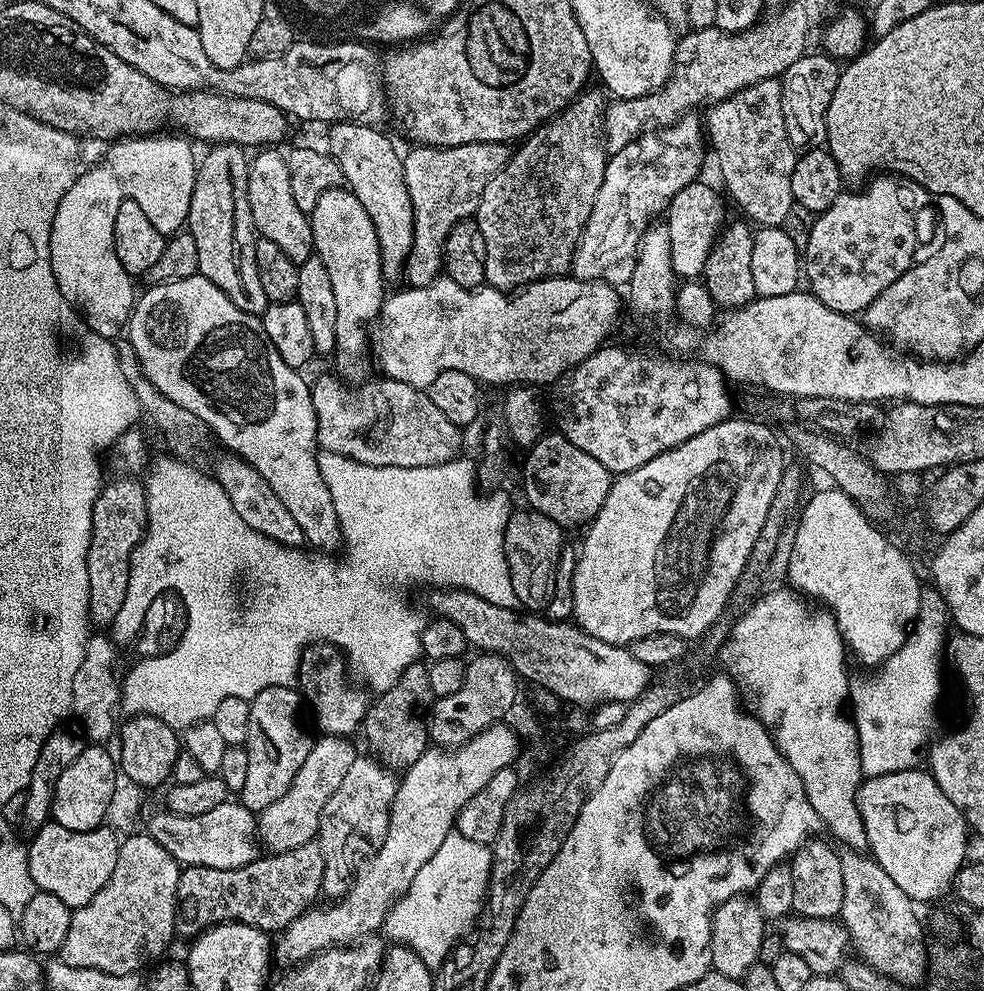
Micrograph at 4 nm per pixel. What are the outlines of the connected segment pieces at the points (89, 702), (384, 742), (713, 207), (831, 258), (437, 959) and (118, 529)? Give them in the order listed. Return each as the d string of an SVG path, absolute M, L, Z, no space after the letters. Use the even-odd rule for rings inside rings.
M92 634L88 637L88 644L84 647L82 666L78 666L78 674L72 679L72 710L71 715L76 716L80 723L79 731L85 741L103 745L117 735L118 719L116 712L121 711L120 686L121 673L116 673L116 648L111 635Z
M417 662L408 666L396 684L379 693L374 700L370 708L365 709L361 729L364 728L373 757L385 767L402 772L413 765L428 750L430 744L425 716L434 697L430 690L427 665Z
M694 182L678 190L678 194L674 194L666 213L666 223L670 230L670 262L674 266L677 277L680 278L699 277L703 273L706 262L710 258L712 243L716 241L721 228L726 223L725 197L719 191L716 193L710 185L700 183Z
M880 174L877 176L880 177L878 177L865 192L848 192L849 190L841 191L840 196L834 198L834 202L831 206L828 207L826 211L819 213L819 215L813 219L816 221L813 222L812 229L808 232L808 241L806 241L805 244L803 241L802 244L802 276L806 281L806 284L808 280L809 285L807 284L807 287L810 289L812 295L818 298L818 302L822 302L822 306L830 306L830 310L841 312L847 316L863 313L864 309L868 308L888 286L894 282L898 282L898 278L902 278L902 274L906 274L906 270L911 268L914 261L917 259L916 220L912 217L911 210L904 205L903 186L905 187L905 185L901 183L899 179L893 178L888 174Z
M454 830L438 846L434 858L418 870L414 882L410 882L410 890L396 899L384 919L383 935L389 941L392 939L393 945L412 948L428 968L438 969L456 948L455 944L477 927L485 907L491 864L489 845L470 842Z
M120 476L103 485L94 502L92 511L92 537L86 554L86 574L88 575L88 619L97 629L107 629L118 618L118 610L122 610L126 602L126 586L130 582L130 562L132 552L144 536L147 526L147 494L143 483L132 476Z

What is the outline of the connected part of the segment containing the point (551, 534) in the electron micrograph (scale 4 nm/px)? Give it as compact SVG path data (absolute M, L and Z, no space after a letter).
M531 510L513 511L505 530L505 556L509 563L510 580L513 583L517 602L528 610L542 610L550 602L554 582L556 581L556 564L561 552L565 551L565 533L546 514Z

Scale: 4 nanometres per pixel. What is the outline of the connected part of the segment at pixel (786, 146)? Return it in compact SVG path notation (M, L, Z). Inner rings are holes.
M779 79L746 86L732 96L716 101L707 112L706 140L711 151L712 148L716 151L716 164L724 179L723 191L736 199L737 206L753 225L781 227L794 209L790 174L794 174L798 152L786 134Z

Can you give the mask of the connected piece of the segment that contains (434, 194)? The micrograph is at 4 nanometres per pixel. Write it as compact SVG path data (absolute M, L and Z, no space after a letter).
M477 142L477 144L459 144L453 148L435 146L416 146L413 152L403 157L406 190L410 190L410 206L414 210L414 242L404 264L403 279L413 288L421 288L434 282L442 272L442 249L446 234L458 222L475 217L480 199L484 197L490 178L501 172L510 155L507 143Z

